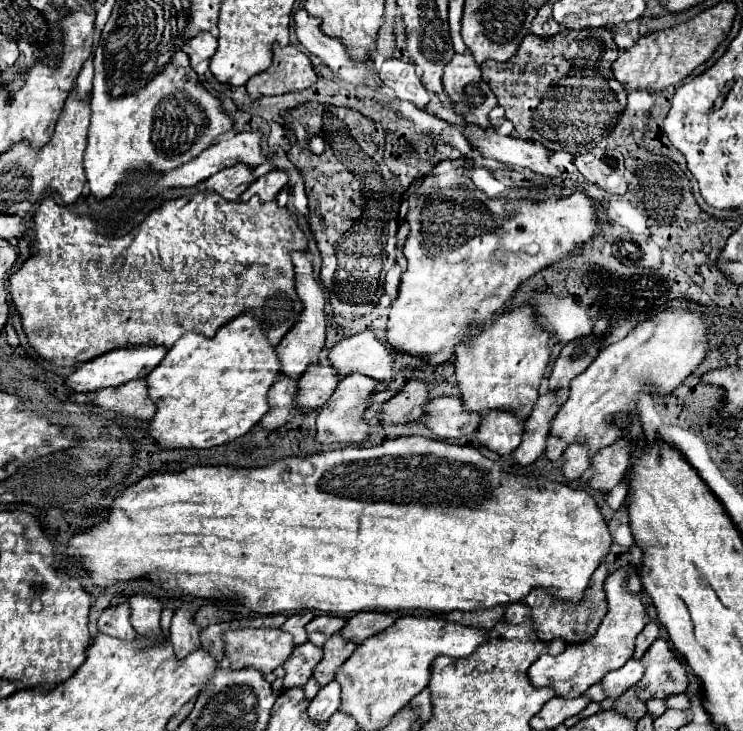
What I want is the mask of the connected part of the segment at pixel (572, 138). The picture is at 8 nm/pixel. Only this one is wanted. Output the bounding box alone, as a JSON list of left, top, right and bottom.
[482,28,626,152]

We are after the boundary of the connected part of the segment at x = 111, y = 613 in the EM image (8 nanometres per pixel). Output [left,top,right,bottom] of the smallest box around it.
[98,602,136,638]

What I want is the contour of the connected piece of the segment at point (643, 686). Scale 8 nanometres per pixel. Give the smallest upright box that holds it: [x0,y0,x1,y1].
[638,638,688,700]

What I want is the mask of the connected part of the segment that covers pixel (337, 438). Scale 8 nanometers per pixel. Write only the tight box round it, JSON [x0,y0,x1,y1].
[316,374,380,444]

